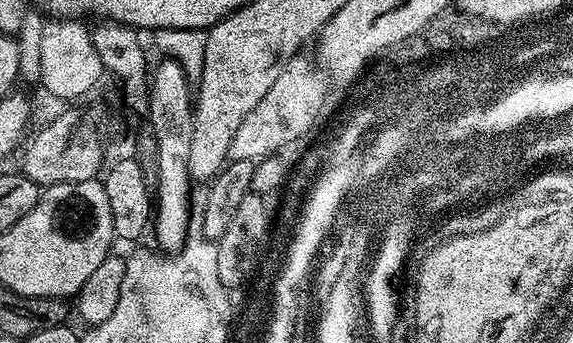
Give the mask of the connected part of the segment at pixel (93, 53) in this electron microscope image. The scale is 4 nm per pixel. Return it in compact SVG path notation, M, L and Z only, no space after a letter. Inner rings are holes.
M53 17L50 19L47 19L45 21L45 24L43 26L43 32L42 32L42 43L41 43L41 59L40 59L40 79L39 83L41 86L43 85L45 90L54 98L58 98L60 100L70 100L66 102L72 102L75 100L72 100L74 98L78 98L86 93L88 93L105 75L105 68L103 66L102 61L100 61L100 54L96 51L95 43L92 42L92 30L87 26L87 28L83 25L85 24L83 21L80 21L76 18L69 18L69 17Z

